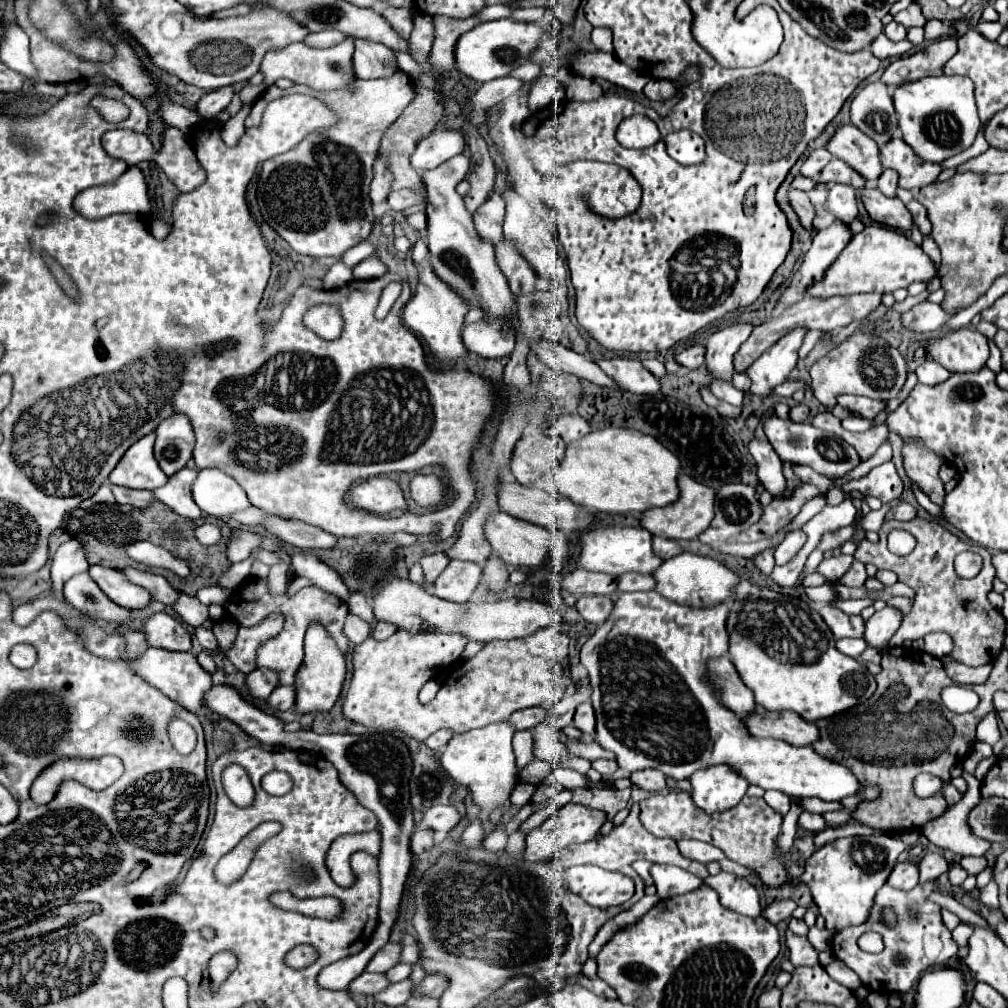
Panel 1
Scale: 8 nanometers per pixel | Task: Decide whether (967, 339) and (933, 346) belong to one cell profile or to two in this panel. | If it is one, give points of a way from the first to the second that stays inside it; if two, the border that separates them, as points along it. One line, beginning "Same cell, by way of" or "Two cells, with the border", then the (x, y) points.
Same cell, by way of (946, 342)

